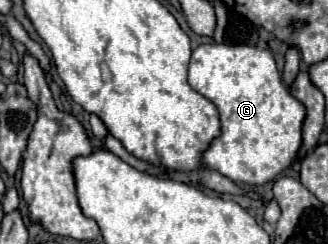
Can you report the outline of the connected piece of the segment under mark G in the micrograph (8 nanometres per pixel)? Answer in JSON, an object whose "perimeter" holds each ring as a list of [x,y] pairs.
{"perimeter":[[[202,44],[192,52],[188,82],[220,112],[222,136],[204,154],[208,168],[250,186],[272,182],[284,170],[300,170],[306,108],[282,82],[268,50],[248,44]]]}

